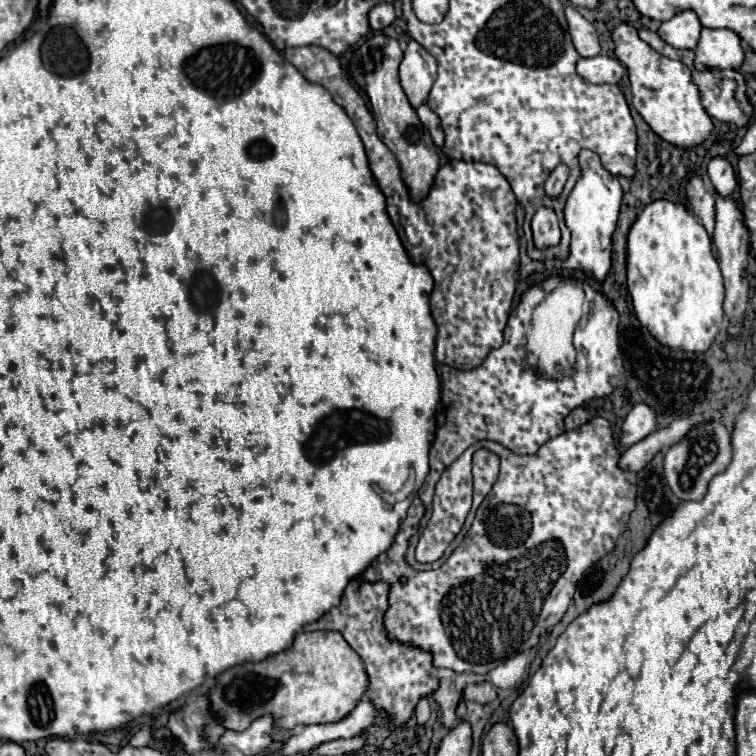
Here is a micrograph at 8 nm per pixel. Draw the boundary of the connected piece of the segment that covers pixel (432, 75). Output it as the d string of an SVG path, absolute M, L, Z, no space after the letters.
M416 40L408 42L404 60L400 64L400 84L414 108L426 102L428 92L436 80L436 58L426 52Z

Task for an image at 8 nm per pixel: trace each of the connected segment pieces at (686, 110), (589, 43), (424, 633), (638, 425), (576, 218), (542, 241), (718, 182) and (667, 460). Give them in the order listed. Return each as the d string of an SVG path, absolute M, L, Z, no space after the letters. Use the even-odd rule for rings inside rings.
M618 24L612 30L612 42L616 44L614 54L626 66L630 88L632 88L632 104L638 114L654 128L662 140L674 144L678 148L694 148L700 146L714 130L712 118L702 106L702 94L698 86L692 82L692 72L686 64L670 60L654 48L650 48L644 40L640 40L638 30L630 24Z
M572 4L566 6L564 12L566 12L568 26L570 26L570 36L572 36L574 48L578 50L578 54L584 58L598 56L600 44L598 44L598 34L596 34L596 28L592 26L592 22L588 22Z
M598 416L582 424L580 428L564 432L554 440L546 442L534 456L514 456L511 450L501 444L481 440L470 446L452 466L448 466L436 484L432 518L428 520L428 526L422 532L420 542L416 546L416 558L420 562L434 562L442 558L444 550L462 530L464 520L472 506L472 454L478 448L487 448L500 458L500 476L489 495L494 496L498 502L514 504L530 512L532 518L530 532L524 534L522 530L520 538L518 534L514 538L514 548L504 548L496 546L488 538L484 526L474 524L466 534L464 542L458 546L458 550L450 554L446 564L442 564L438 570L418 572L406 562L410 532L418 530L418 522L422 520L424 514L422 500L414 498L412 506L408 508L408 516L394 538L394 544L384 554L380 554L364 572L364 578L368 582L386 582L390 586L388 610L384 614L384 628L388 638L430 652L434 658L434 666L438 668L474 674L488 674L506 658L534 648L538 644L540 632L544 632L550 626L556 626L562 620L574 596L576 584L584 576L584 572L616 548L616 540L624 532L626 522L630 520L630 512L634 512L636 508L638 474L622 472L622 468L618 468L620 450L612 434L614 424ZM400 576L406 576L408 582L400 584Z
M634 404L632 410L628 412L624 426L622 426L622 436L620 436L620 444L624 446L632 446L638 440L646 438L648 434L656 432L658 428L658 420L654 416L654 408L650 408L648 404Z
M582 150L580 156L580 168L582 174L576 182L576 186L572 188L572 192L568 194L566 206L564 206L564 216L566 216L566 226L572 234L572 242L570 242L570 254L568 258L552 259L543 262L532 260L527 254L527 242L523 232L523 222L525 211L518 204L516 208L516 223L519 236L519 278L525 279L534 272L543 273L547 269L555 268L584 270L588 276L592 276L594 280L604 280L608 270L610 270L610 252L612 252L612 232L616 228L618 222L618 212L620 212L620 202L622 202L622 186L618 182L618 178L610 172L606 172L606 168L600 162L600 156L592 150Z
M540 208L532 218L532 232L536 248L556 246L560 242L560 228L558 218L552 208Z
M712 158L708 164L708 176L720 196L730 196L736 188L736 176L726 158Z
M712 420L692 428L682 442L668 448L664 456L664 478L680 500L702 500L708 482L712 480L712 476L728 468L730 458L732 458L732 448L728 430L720 420Z

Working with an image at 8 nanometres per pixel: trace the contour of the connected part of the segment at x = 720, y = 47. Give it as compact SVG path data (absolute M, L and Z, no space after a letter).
M702 28L702 36L696 46L696 64L698 62L706 68L740 68L744 62L740 36L728 28Z

